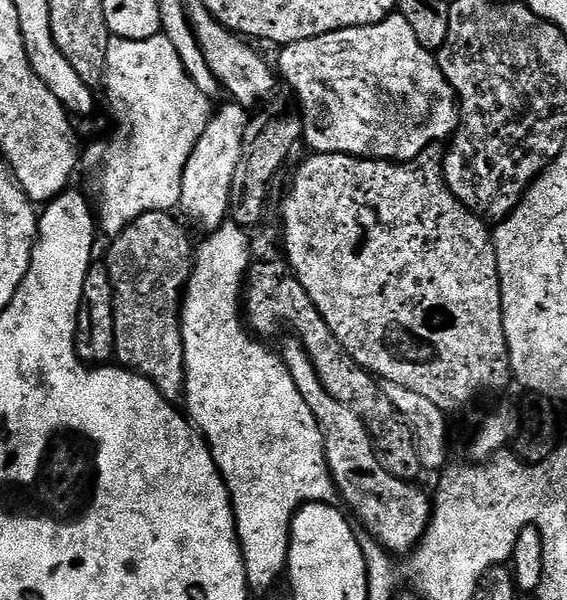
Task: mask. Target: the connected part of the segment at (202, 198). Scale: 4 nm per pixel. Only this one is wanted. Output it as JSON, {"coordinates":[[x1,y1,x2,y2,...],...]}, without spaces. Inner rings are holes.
{"coordinates":[[229,104,222,111,215,113,210,119,208,128,200,136,192,156,188,156,188,164,184,168,184,180,182,181,182,200,180,210,183,210,198,226,203,226,203,231,209,232,218,229,227,221,230,213,230,185,232,176,235,175,236,164,240,161,242,145,245,143,246,133,252,125,248,110,237,104]]}

